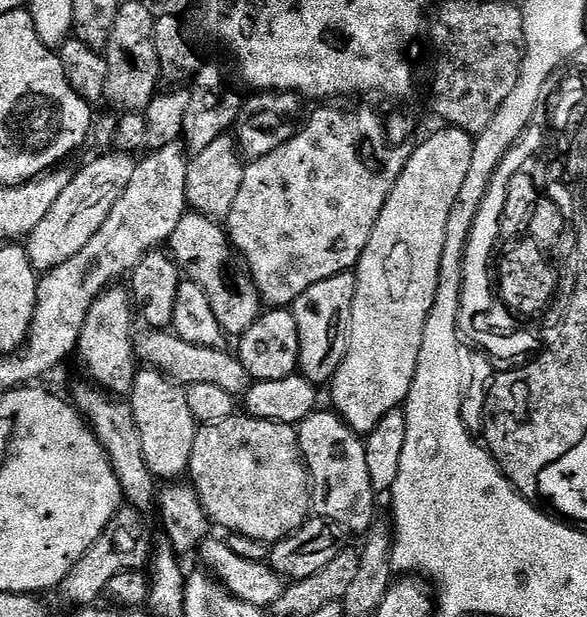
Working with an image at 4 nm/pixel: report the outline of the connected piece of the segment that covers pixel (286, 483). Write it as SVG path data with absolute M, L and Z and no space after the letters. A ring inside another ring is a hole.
M240 416L198 428L187 477L201 501L202 511L214 526L226 529L229 535L276 543L304 525L311 513L311 497L299 460L295 429Z

